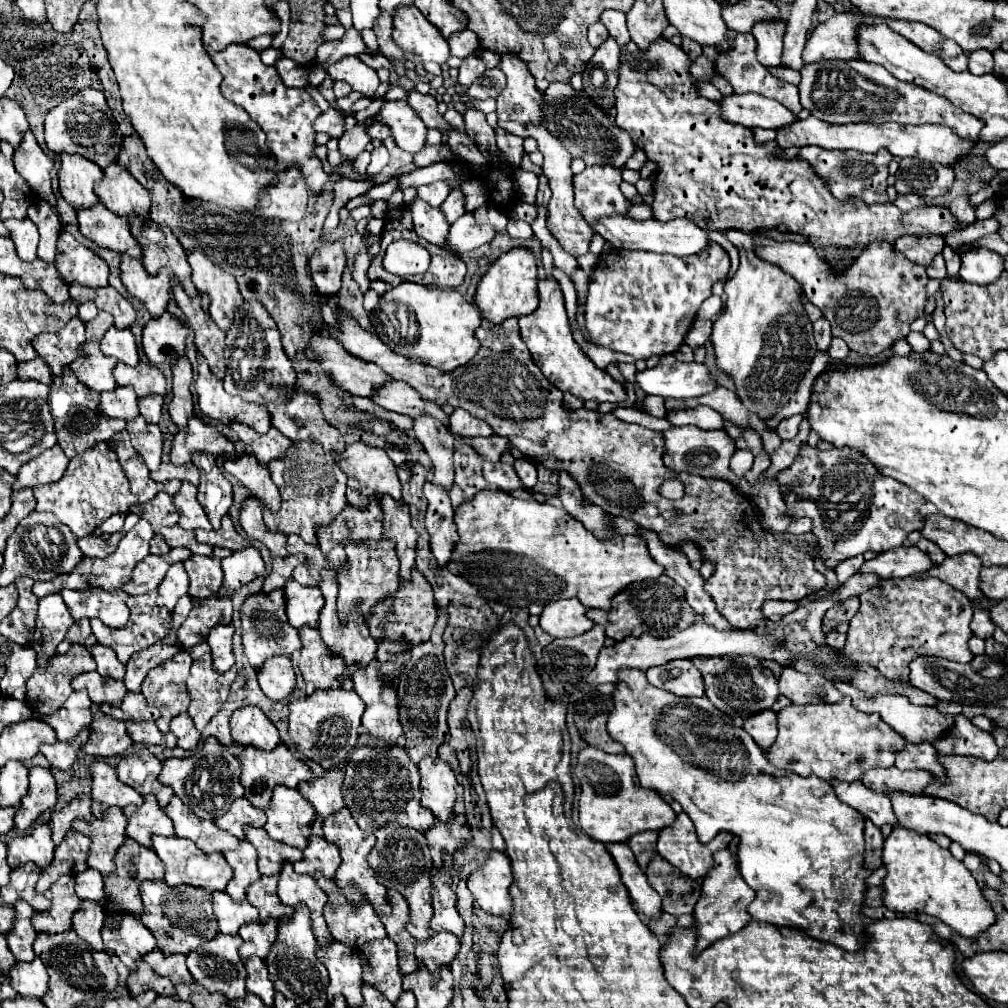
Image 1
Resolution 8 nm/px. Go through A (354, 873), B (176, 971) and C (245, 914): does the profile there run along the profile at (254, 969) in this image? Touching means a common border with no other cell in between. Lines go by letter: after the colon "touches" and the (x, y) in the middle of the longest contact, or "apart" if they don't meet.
A: apart
B: apart
C: apart

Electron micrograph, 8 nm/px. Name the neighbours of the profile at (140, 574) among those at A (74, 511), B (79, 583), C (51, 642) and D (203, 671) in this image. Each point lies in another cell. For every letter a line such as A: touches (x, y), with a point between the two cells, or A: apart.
A: apart
B: touches (133, 569)
C: apart
D: apart

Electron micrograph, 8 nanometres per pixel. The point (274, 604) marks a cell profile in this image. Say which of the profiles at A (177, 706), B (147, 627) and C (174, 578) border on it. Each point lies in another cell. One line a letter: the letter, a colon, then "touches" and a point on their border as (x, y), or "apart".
A: apart
B: apart
C: apart

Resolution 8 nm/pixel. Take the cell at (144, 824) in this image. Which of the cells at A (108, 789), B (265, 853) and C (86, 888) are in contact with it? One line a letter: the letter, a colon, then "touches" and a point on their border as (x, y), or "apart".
A: touches (134, 804)
B: apart
C: apart

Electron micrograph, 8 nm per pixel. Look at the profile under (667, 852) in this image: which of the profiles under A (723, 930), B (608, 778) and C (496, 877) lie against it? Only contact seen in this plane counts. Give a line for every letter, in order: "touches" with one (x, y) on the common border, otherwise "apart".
A: touches (711, 867)
B: touches (668, 825)
C: apart

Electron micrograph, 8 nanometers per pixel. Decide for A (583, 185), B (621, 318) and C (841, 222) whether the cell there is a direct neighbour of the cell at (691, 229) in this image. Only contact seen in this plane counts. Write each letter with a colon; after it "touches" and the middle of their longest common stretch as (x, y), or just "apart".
A: touches (608, 215)
B: touches (660, 253)
C: touches (682, 217)

